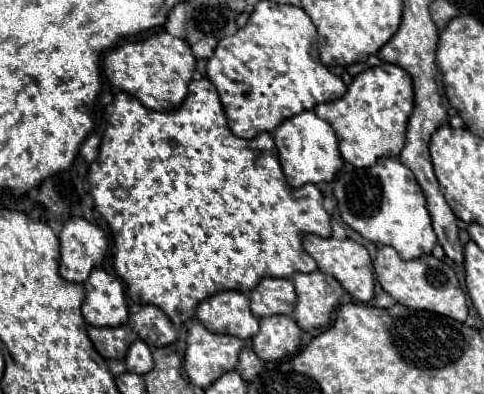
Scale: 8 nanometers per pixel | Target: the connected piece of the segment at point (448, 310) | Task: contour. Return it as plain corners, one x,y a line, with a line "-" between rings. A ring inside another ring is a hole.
383,246
377,252
377,258
373,262
377,280
381,288
393,296
395,302
415,308
415,310
427,310
441,316
449,316
457,322
465,322
467,318
467,298
459,286
459,280
451,266
447,266
443,260
429,256
421,256
415,260
401,260
399,254
391,246

